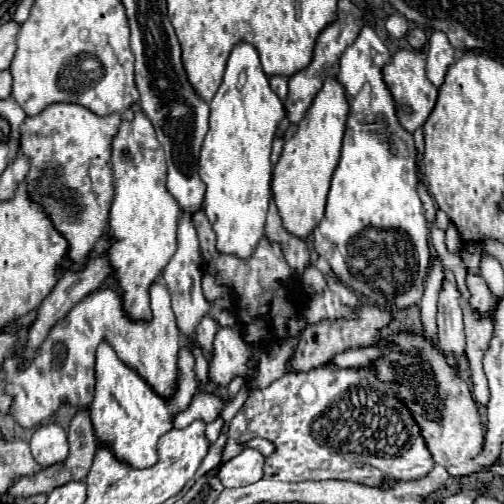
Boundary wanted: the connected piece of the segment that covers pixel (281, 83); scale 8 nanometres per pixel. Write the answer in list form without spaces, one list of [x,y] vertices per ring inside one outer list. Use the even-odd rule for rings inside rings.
[[[270,76],[270,88],[278,94],[280,100],[286,100],[288,96],[288,78],[286,76]]]

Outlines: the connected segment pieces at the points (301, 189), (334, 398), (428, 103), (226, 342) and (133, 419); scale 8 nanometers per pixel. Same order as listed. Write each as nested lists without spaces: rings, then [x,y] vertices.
[[[326,78],[322,90],[314,98],[314,104],[298,124],[298,132],[286,140],[278,164],[272,172],[272,198],[288,234],[308,240],[314,228],[324,218],[326,194],[330,188],[332,172],[340,158],[340,146],[344,136],[344,124],[348,116],[348,104],[344,88],[336,78]]]
[[[332,362],[308,372],[286,372],[266,388],[256,388],[248,394],[244,410],[234,416],[228,430],[228,446],[222,452],[222,462],[242,452],[246,440],[266,438],[274,444],[274,452],[266,456],[264,478],[268,480],[350,480],[366,486],[380,486],[386,480],[418,480],[432,466],[432,454],[420,434],[412,412],[398,396],[398,382],[382,382],[376,378],[372,364],[364,368],[338,368]]]
[[[422,48],[422,52],[420,50],[400,50],[392,56],[392,62],[384,68],[384,80],[396,100],[400,124],[408,132],[414,132],[426,122],[426,116],[432,112],[436,104],[436,96],[438,96],[438,88],[426,78],[424,64],[426,64],[426,48]]]
[[[220,326],[210,360],[210,378],[220,386],[228,386],[234,376],[246,376],[248,358],[250,350],[246,348],[242,334],[234,328]]]
[[[102,342],[96,352],[96,394],[90,404],[90,420],[94,426],[94,436],[100,446],[110,446],[116,460],[128,464],[130,468],[142,470],[158,462],[156,442],[162,434],[172,430],[172,416],[184,410],[194,392],[198,390],[198,380],[194,374],[194,358],[190,346],[180,350],[180,376],[178,390],[174,398],[160,398],[132,368],[118,360],[110,344]]]

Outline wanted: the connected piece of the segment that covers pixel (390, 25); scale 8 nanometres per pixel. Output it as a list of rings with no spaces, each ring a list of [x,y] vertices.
[[[394,14],[394,16],[390,16],[390,18],[386,20],[386,30],[388,30],[388,34],[392,34],[394,38],[402,38],[402,36],[408,32],[408,20],[406,20],[404,16]]]

